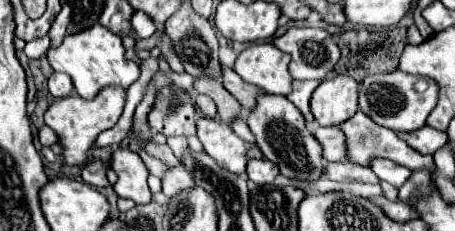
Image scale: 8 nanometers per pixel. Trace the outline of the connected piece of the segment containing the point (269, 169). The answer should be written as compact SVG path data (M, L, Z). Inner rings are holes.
M250 158L250 160L248 160L246 174L248 174L248 178L250 178L254 184L264 186L264 184L272 184L272 182L274 182L274 178L278 176L278 168L276 168L276 164L272 164L270 160Z

